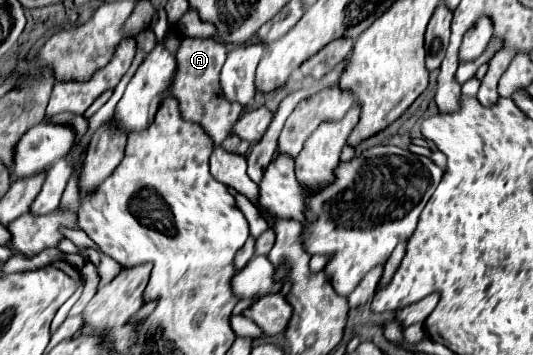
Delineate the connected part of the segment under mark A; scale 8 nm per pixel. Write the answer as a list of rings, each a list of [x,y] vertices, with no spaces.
[[[184,37],[182,39],[182,47],[176,53],[178,57],[178,77],[174,79],[174,87],[172,87],[172,95],[178,99],[180,103],[180,111],[182,117],[188,121],[194,121],[198,125],[204,127],[204,131],[214,139],[216,147],[230,135],[234,123],[240,117],[242,105],[240,103],[228,103],[222,95],[220,89],[220,69],[222,63],[226,61],[226,45],[218,43],[216,39],[190,39]]]

